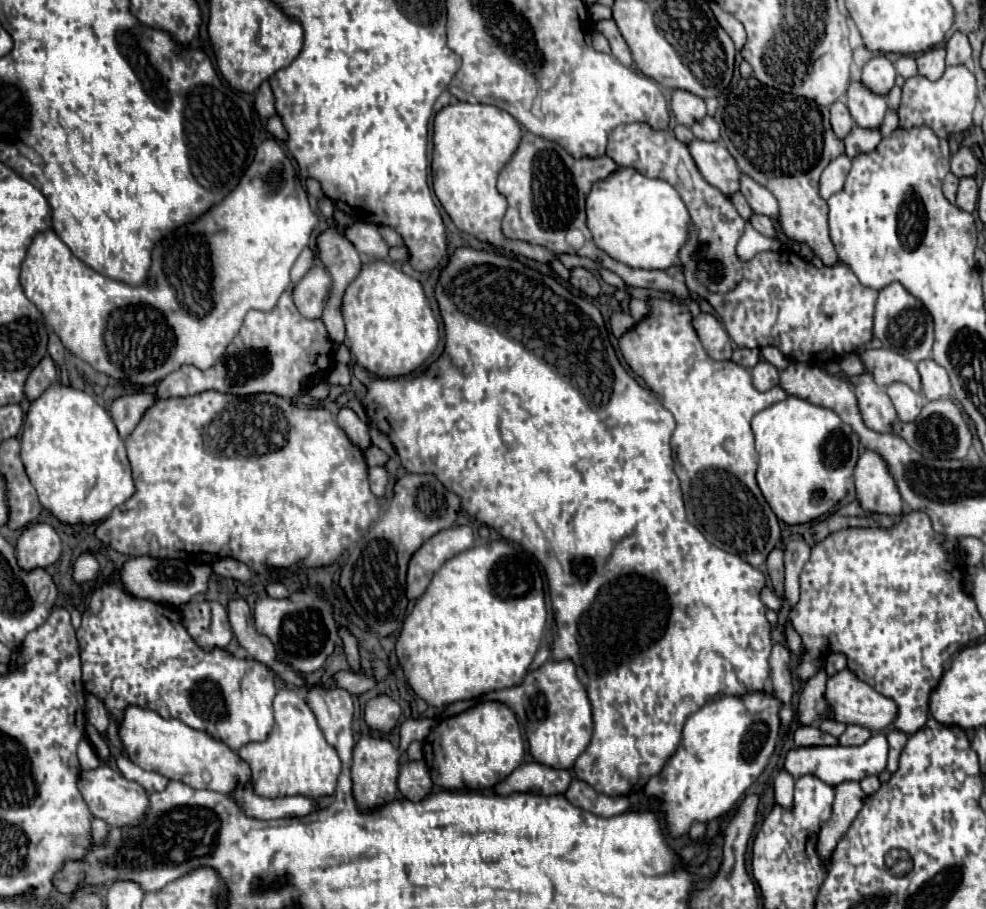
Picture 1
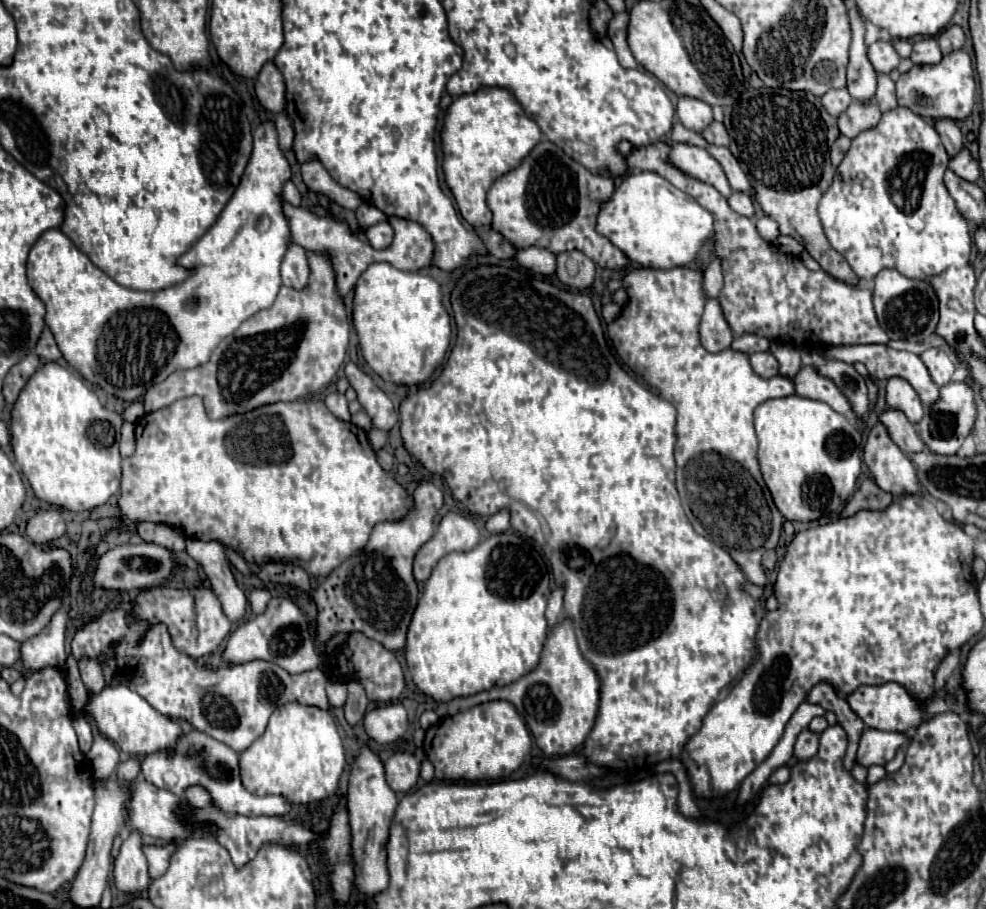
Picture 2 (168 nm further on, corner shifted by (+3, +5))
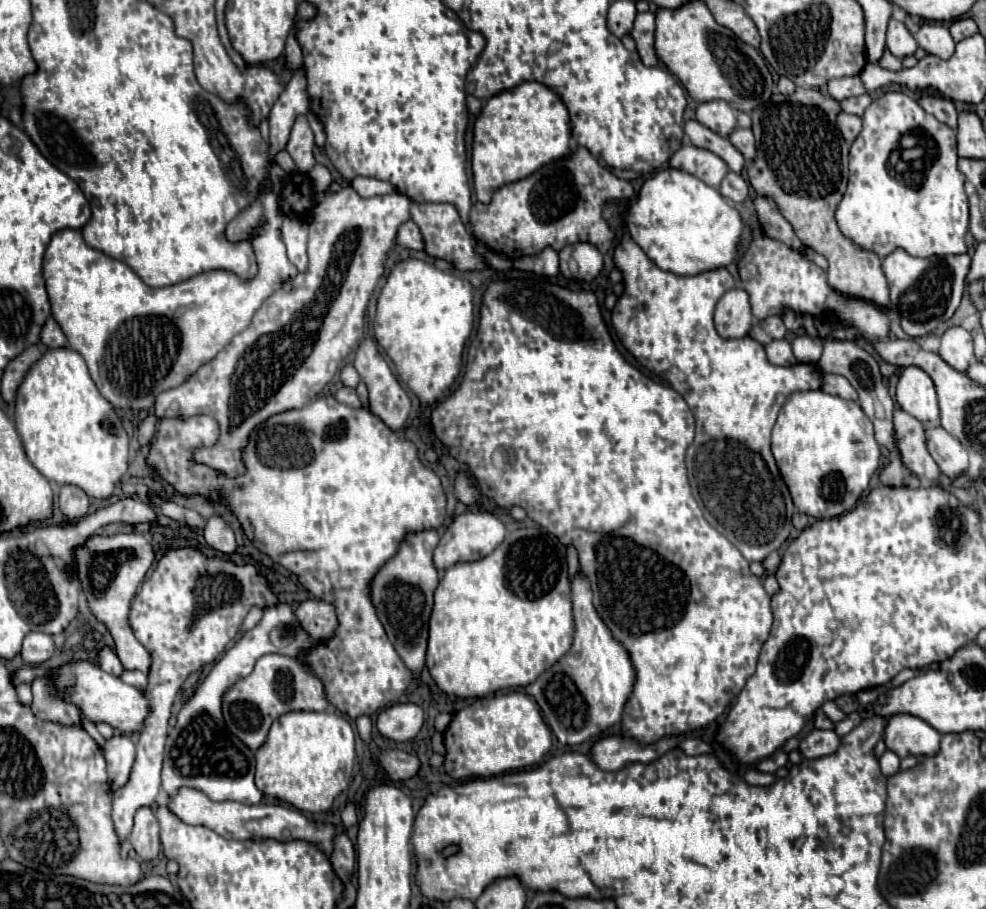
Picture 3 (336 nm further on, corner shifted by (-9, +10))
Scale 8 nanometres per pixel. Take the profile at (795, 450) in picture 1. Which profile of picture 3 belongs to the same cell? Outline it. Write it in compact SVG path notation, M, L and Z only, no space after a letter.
M807 390L807 392L795 392L787 398L787 402L781 406L773 438L771 438L773 456L777 460L779 472L791 492L793 504L807 516L813 518L835 518L845 512L849 512L861 492L869 486L871 476L879 468L879 444L873 438L873 424L869 418L865 418L861 406L857 402L849 402L831 394L825 394L823 390Z

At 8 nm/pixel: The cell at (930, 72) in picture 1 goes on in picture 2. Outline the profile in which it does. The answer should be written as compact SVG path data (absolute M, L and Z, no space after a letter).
M925 37L913 43L913 53L911 53L911 61L917 65L935 65L941 61L941 49L935 37Z

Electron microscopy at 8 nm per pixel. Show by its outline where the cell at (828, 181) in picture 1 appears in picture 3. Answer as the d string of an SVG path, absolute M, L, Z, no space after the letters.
M841 112L837 116L837 124L839 124L839 130L841 130L841 134L843 134L847 144L851 144L859 136L859 132L861 132L861 118L857 118L857 116Z

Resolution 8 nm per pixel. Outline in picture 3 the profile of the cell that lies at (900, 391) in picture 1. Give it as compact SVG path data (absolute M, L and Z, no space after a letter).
M917 366L901 372L897 382L897 404L921 422L937 422L939 406L933 380Z

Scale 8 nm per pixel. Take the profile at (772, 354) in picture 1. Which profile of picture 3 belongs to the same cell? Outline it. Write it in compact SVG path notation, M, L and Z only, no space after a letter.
M797 336L793 342L791 342L791 348L793 348L793 354L797 358L797 362L801 364L817 364L819 362L819 356L821 356L821 350L823 350L823 342L821 340L813 340L809 336Z

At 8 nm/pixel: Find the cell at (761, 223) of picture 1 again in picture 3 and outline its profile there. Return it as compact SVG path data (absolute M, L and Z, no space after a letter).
M729 172L725 176L725 180L721 182L721 190L719 190L727 200L735 202L735 204L743 204L747 198L749 198L749 182L739 176L739 174L733 174Z

